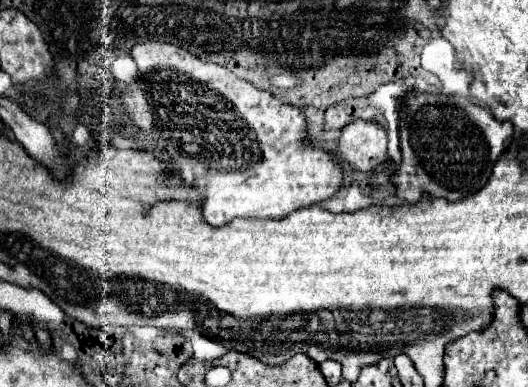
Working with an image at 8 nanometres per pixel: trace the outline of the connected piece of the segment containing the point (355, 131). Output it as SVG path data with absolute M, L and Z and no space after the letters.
M354 120L344 126L336 156L360 172L370 172L388 160L386 130L376 122Z

